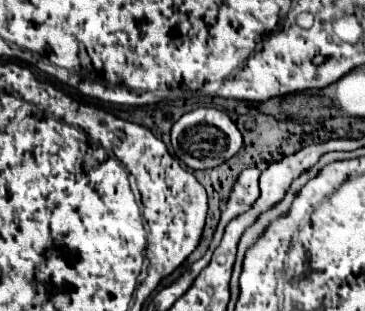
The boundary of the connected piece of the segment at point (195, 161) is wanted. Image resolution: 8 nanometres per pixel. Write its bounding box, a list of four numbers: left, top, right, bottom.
[170,108,242,170]

